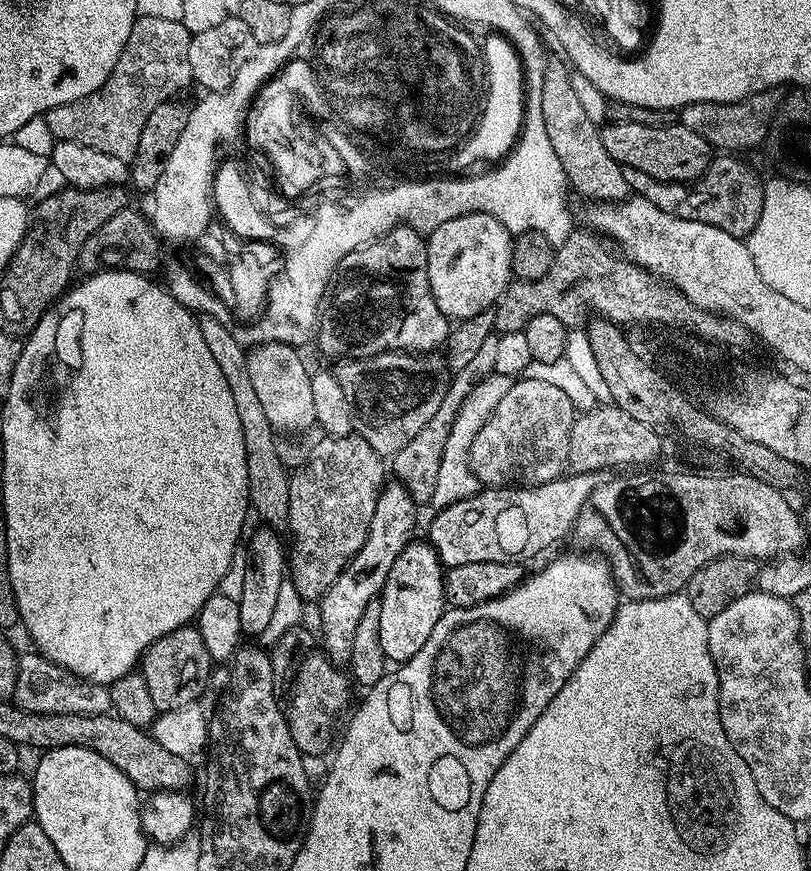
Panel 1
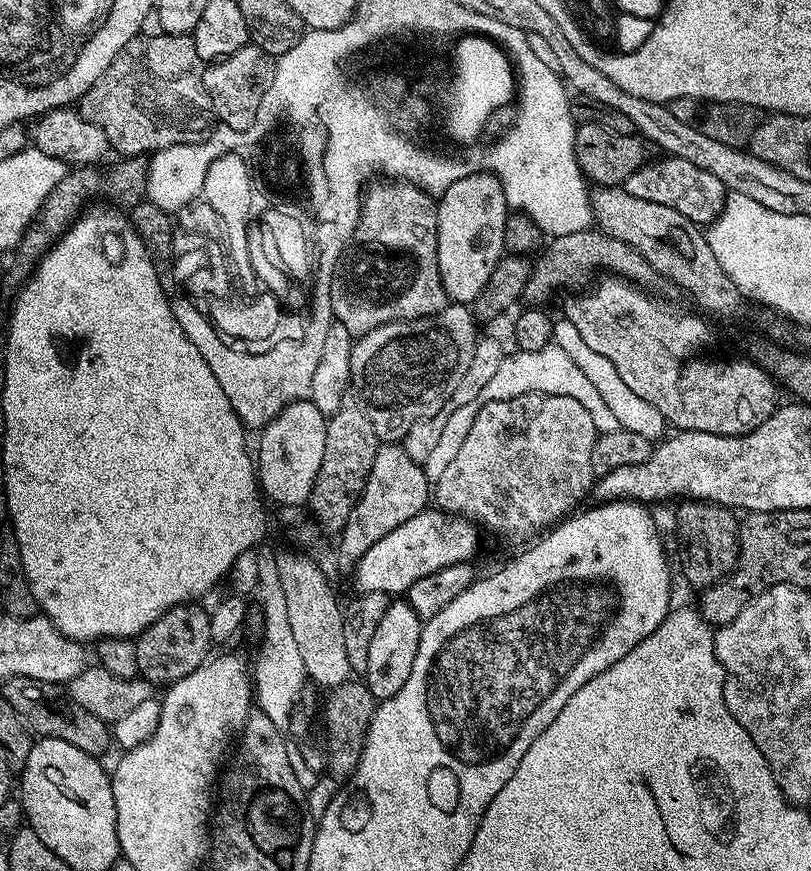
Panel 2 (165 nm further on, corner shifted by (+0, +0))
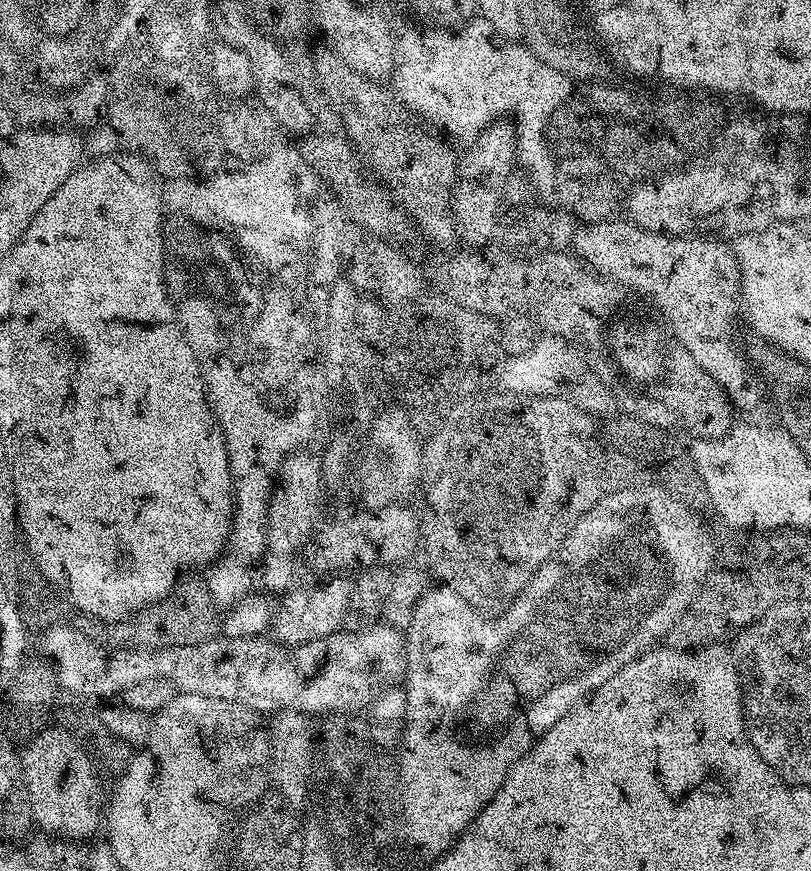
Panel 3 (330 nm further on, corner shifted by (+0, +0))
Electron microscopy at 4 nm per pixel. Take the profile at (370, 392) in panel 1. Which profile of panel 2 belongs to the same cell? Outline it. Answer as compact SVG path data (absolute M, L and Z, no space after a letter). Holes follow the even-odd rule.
M450 302L436 316L390 322L386 326L370 330L366 336L355 337L350 350L350 384L363 404L370 418L370 426L374 426L374 434L380 441L385 444L403 441L410 426L431 421L444 409L454 390L458 390L458 382L462 382L462 377L466 375L470 358L474 358L474 346L478 339L476 327L478 321L472 315L469 305ZM385 339L386 352L373 352L372 341L382 342Z

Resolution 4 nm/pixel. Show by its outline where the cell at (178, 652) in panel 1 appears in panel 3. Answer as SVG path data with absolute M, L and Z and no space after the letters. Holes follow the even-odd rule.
M184 578L176 583L175 586L172 587L172 593L168 596L163 596L158 602L154 602L153 604L147 604L146 607L142 609L142 611L137 612L134 617L134 625L136 627L136 639L139 641L141 645L145 648L166 648L170 646L194 646L195 643L206 642L208 639L214 639L221 635L222 630L220 630L220 616L222 616L221 609L216 607L216 603L214 602L214 598L210 598L210 590L208 589L207 583L203 579L200 580L188 580L192 578Z

